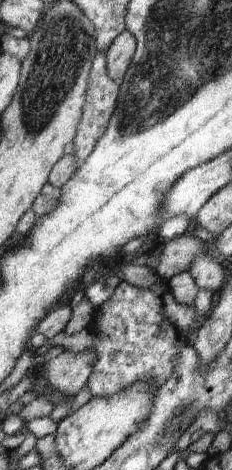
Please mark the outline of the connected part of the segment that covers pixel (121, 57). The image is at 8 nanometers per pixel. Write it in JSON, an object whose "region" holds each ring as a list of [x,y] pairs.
{"region":[[[125,29],[106,50],[106,69],[111,80],[119,84],[127,67],[131,64],[131,59],[135,54],[136,40],[135,37]]]}

